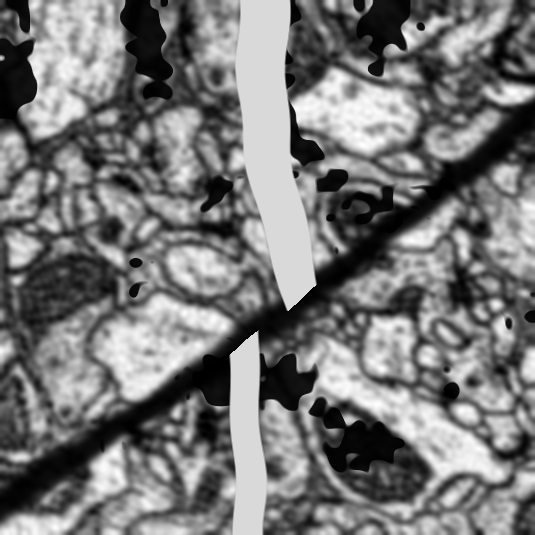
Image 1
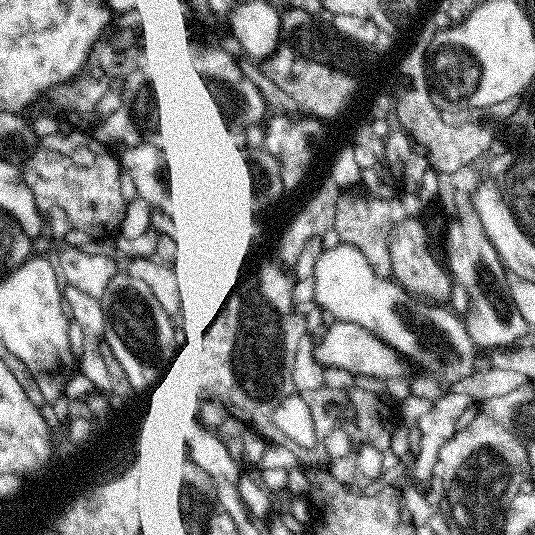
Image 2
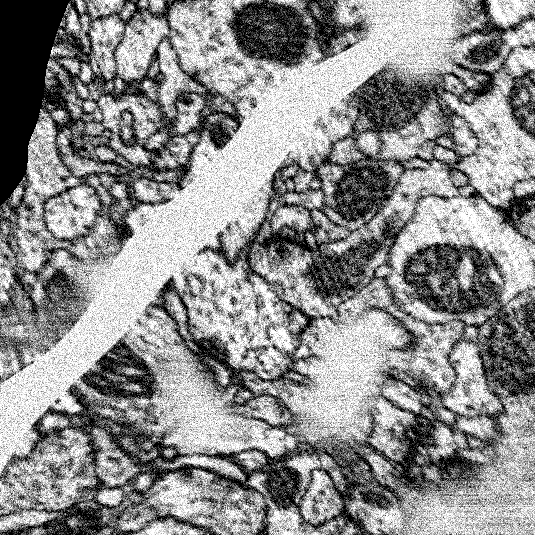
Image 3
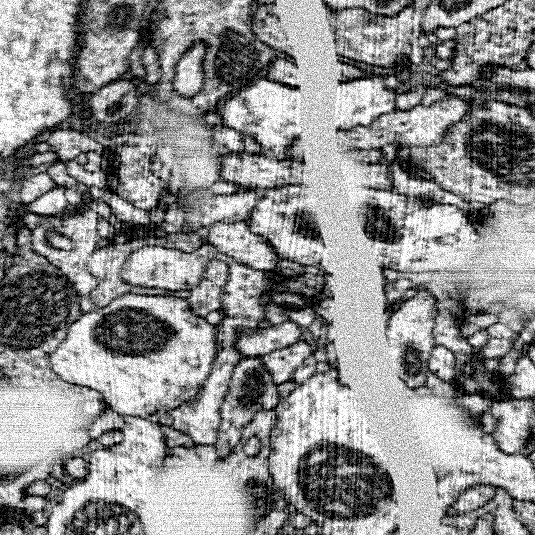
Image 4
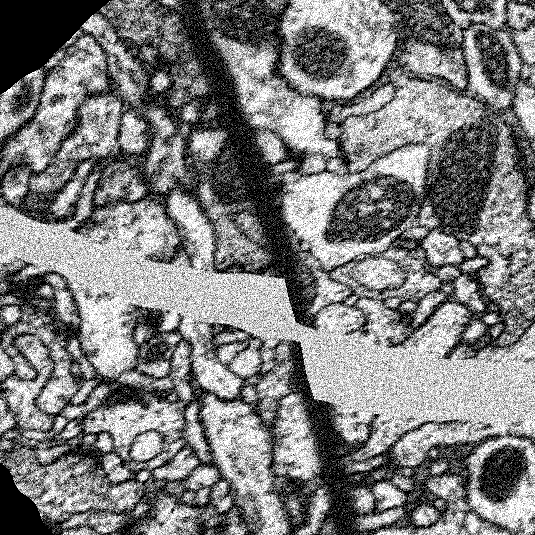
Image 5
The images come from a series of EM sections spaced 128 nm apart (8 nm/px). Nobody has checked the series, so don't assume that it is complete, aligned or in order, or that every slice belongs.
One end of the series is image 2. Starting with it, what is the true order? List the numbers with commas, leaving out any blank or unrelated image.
2, 1, 4, 3, 5

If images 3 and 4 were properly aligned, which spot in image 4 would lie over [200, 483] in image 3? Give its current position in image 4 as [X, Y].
[362, 37]

